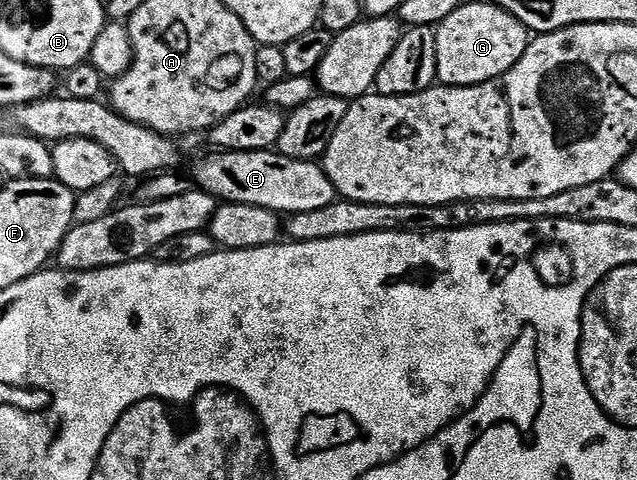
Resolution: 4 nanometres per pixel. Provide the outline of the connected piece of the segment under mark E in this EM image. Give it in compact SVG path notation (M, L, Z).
M228 150L225 152L210 152L203 162L198 162L192 172L197 189L206 191L213 198L222 202L236 204L252 204L256 208L268 208L272 212L289 216L300 212L313 212L336 201L334 185L328 180L326 171L314 160L296 160L274 150Z

